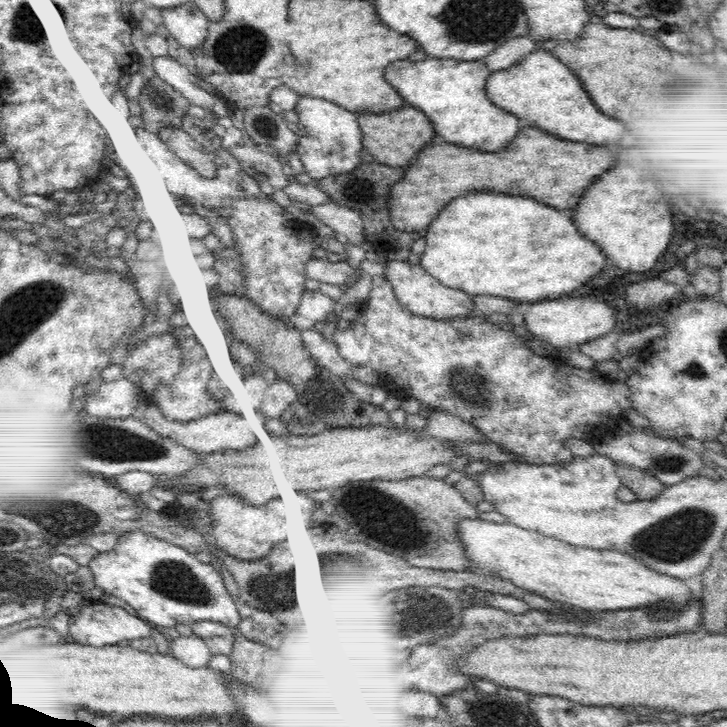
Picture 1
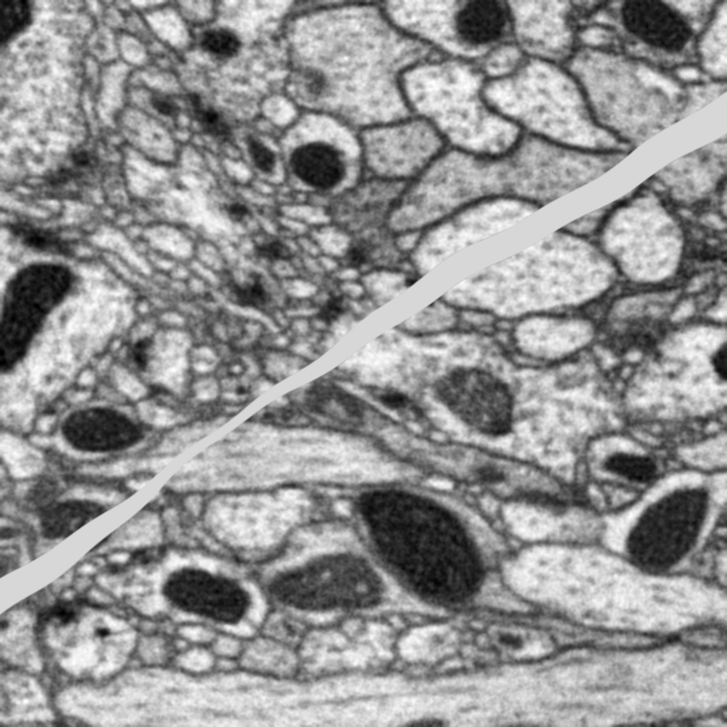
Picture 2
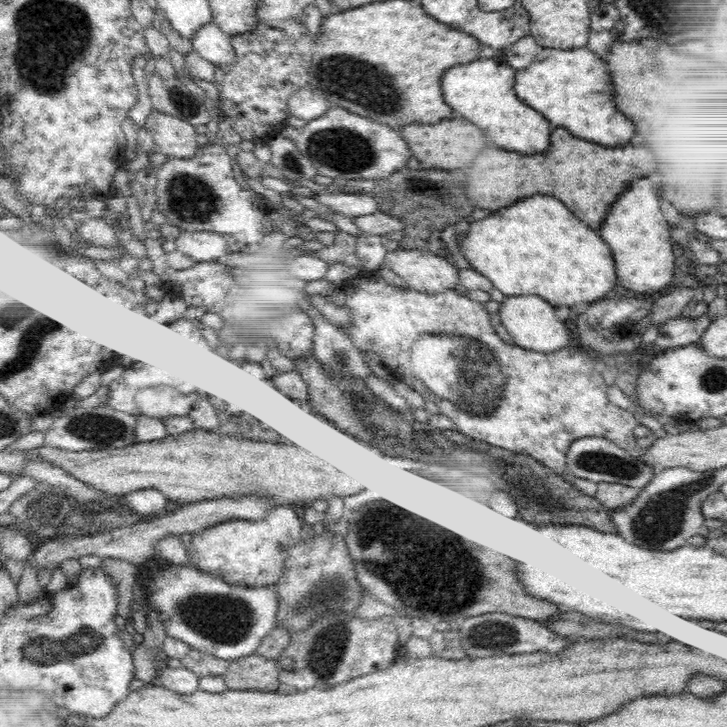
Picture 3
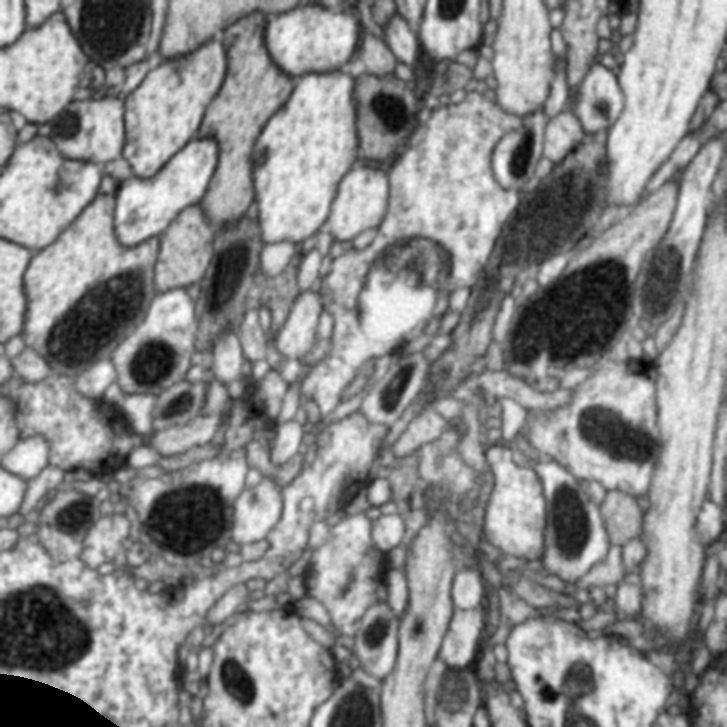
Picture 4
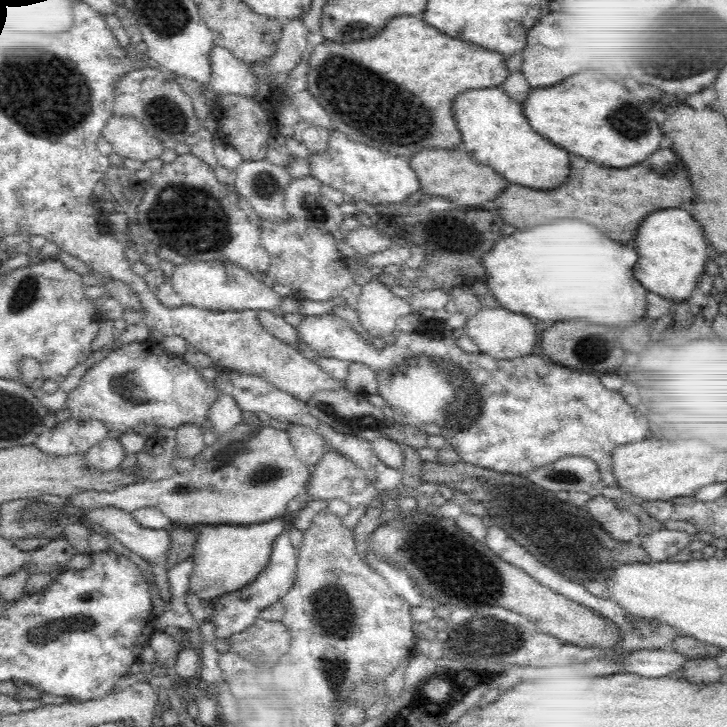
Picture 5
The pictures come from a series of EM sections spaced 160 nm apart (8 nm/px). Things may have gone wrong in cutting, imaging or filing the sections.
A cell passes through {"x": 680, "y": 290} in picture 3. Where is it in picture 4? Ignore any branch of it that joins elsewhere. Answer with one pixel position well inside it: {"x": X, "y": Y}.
{"x": 376, "y": 53}

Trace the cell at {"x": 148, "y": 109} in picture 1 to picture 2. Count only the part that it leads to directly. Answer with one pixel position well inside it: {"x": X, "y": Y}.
{"x": 160, "y": 81}

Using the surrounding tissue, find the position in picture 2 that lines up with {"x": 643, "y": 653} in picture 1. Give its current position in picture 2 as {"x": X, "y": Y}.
{"x": 632, "y": 663}

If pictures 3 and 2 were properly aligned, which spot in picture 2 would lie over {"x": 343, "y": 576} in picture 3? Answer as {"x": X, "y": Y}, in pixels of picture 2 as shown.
{"x": 358, "y": 564}

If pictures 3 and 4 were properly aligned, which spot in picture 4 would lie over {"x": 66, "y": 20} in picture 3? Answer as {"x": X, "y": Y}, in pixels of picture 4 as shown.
{"x": 4, "y": 621}

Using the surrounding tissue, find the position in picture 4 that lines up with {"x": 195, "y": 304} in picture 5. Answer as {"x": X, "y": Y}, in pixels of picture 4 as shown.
{"x": 280, "y": 525}

